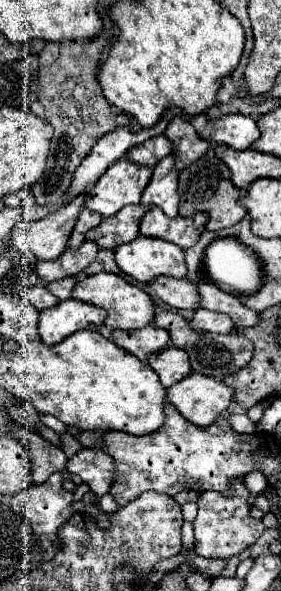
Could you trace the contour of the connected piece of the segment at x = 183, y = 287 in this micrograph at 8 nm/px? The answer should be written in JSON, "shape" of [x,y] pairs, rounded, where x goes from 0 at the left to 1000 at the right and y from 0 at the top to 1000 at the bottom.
{"shape":[[[559,469],[544,479],[523,479],[523,486],[594,516],[623,523],[701,523],[708,499],[694,479],[673,472],[623,472],[623,469]]]}

